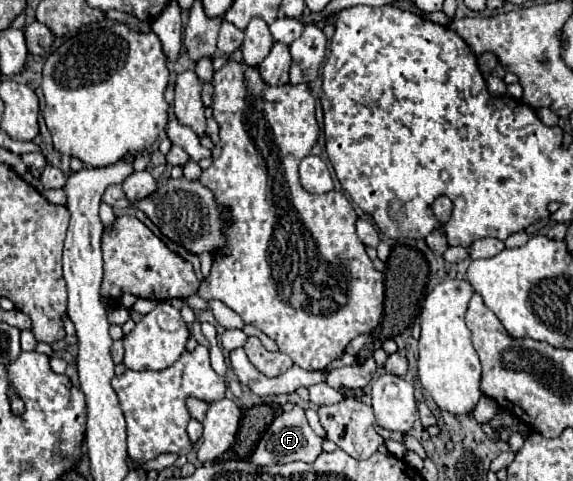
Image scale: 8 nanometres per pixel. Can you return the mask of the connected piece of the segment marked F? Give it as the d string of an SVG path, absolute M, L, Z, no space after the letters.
M296 405L292 411L280 413L270 423L270 427L260 437L254 453L250 455L250 461L254 465L276 465L276 463L290 463L290 461L306 461L306 463L312 463L312 461L316 461L316 457L320 453L322 453L322 439L308 425L306 415L304 415L304 409Z

